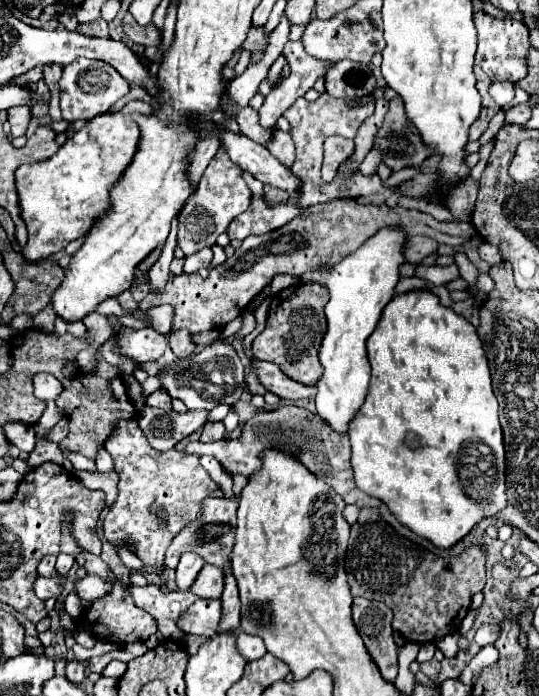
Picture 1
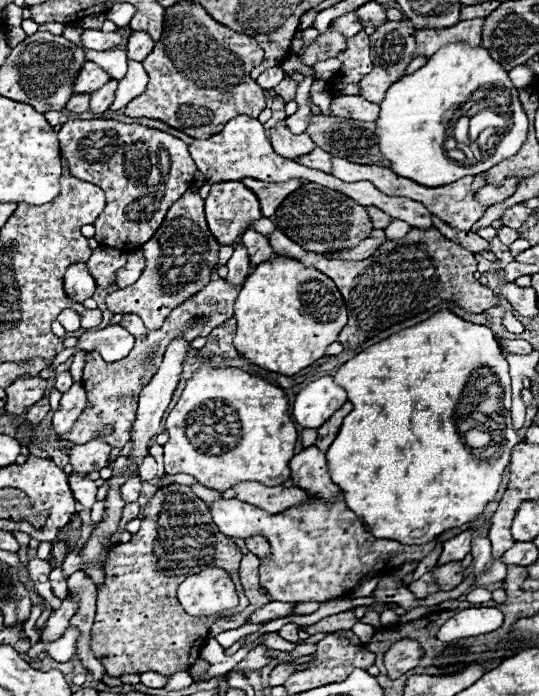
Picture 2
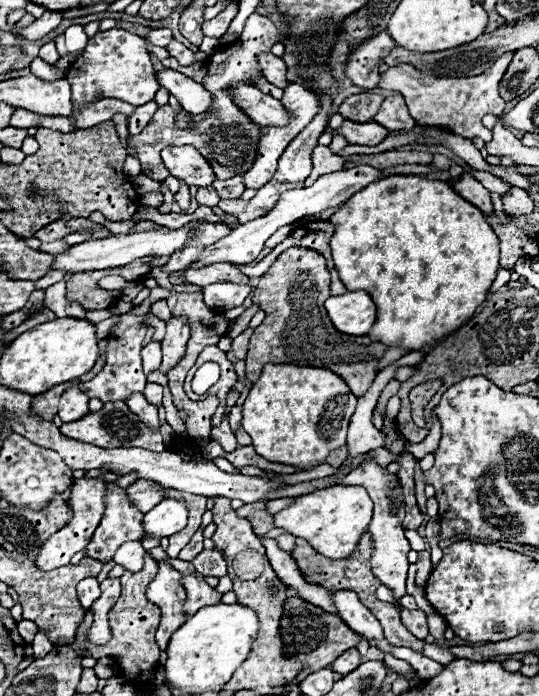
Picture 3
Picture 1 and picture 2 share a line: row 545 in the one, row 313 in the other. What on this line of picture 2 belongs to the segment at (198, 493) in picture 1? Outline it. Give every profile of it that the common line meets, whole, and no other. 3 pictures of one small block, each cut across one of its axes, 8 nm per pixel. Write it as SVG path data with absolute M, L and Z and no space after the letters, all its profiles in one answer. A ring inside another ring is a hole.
M190 188L176 204L172 204L152 240L142 246L146 266L138 282L108 294L106 308L112 314L138 314L148 330L158 330L176 306L192 298L210 282L212 268L218 264L218 248L220 244L208 230L204 218L204 200L198 190Z

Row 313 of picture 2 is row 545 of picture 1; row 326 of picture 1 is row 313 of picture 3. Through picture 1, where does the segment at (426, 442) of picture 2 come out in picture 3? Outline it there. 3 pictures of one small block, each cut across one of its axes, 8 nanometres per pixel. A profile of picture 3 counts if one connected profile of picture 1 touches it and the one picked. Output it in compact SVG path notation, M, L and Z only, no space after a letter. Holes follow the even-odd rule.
M420 176L382 178L378 182L368 184L364 190L356 192L356 196L346 200L346 204L330 218L330 222L336 226L336 232L330 238L330 248L332 248L332 256L334 256L336 270L340 274L340 280L344 282L344 286L348 290L366 290L372 296L374 304L376 304L376 322L372 324L368 336L370 336L370 340L380 342L386 348L402 348L402 350L410 350L410 352L420 352L426 346L444 342L448 336L452 336L456 330L460 330L464 326L464 322L468 322L474 316L476 308L486 300L486 292L490 290L490 286L496 278L496 272L498 272L500 240L494 234L492 226L486 222L484 214L476 206L468 204L446 182L440 182L440 180L424 180Z

